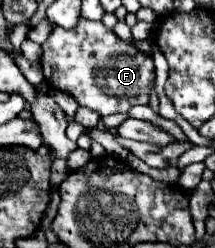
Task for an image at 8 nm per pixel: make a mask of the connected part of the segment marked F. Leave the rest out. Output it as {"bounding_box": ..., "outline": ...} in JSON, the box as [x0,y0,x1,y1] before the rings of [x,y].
{"bounding_box":[40,18,156,116],"outline":[[[82,18],[78,22],[78,26],[72,30],[54,26],[52,34],[42,44],[42,48],[44,48],[44,54],[42,54],[40,62],[42,62],[46,82],[56,90],[72,94],[80,106],[96,110],[100,116],[108,116],[108,114],[126,114],[132,106],[150,102],[150,88],[156,78],[152,56],[146,56],[134,44],[120,40],[102,22],[92,22],[92,20]]]}

